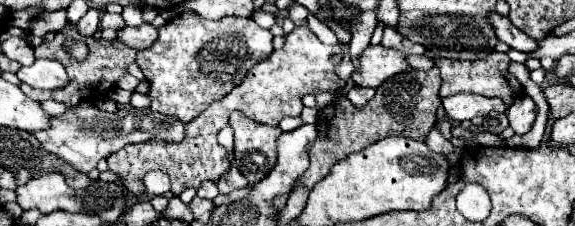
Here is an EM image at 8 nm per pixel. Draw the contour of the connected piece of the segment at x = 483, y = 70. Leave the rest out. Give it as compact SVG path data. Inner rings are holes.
M492 52L486 60L476 60L476 62L464 62L464 60L448 60L448 58L434 58L434 64L440 68L442 76L442 88L440 96L450 96L454 92L474 92L480 96L496 96L502 98L506 106L512 106L516 96L524 92L522 84L508 72L510 58L502 52Z

